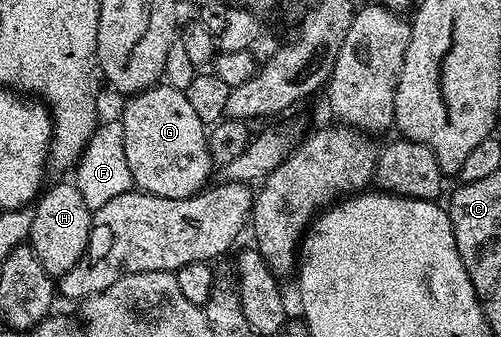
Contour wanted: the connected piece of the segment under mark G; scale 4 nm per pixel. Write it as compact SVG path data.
M156 84L132 95L119 116L125 159L134 185L157 197L191 197L201 192L212 177L215 163L209 150L206 125L192 109L182 89Z

